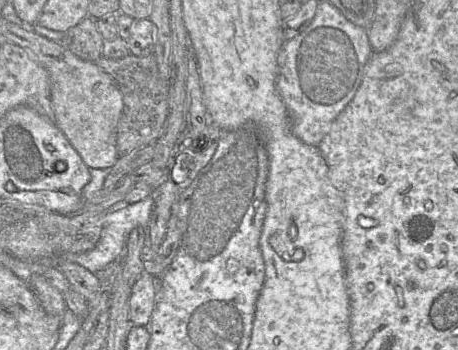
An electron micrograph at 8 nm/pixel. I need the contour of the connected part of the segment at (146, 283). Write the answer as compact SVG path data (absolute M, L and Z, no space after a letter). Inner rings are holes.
M143 272L133 285L129 298L129 321L131 325L148 327L155 308L158 280Z

